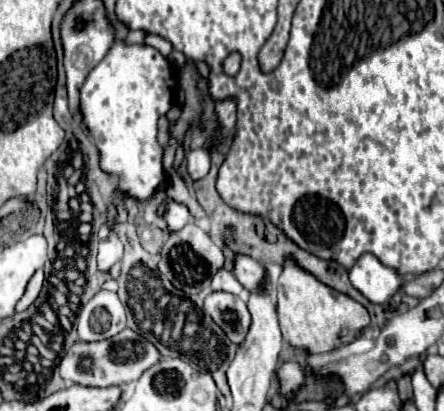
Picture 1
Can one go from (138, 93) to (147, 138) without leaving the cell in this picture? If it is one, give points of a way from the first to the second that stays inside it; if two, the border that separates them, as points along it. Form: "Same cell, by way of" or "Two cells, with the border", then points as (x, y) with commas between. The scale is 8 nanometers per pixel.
Same cell, by way of (147, 113)

